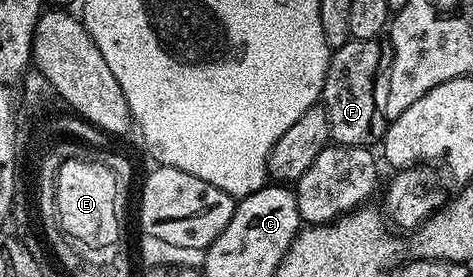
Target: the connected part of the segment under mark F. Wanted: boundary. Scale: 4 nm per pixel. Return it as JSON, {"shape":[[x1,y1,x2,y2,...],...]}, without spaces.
{"shape":[[352,38,344,46,333,49,320,97,328,114,330,139,333,143,343,146,374,146,386,135,388,121,385,115,380,114,379,97,374,97,374,79,383,75,387,56,387,49,381,39]]}

